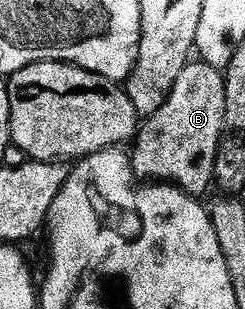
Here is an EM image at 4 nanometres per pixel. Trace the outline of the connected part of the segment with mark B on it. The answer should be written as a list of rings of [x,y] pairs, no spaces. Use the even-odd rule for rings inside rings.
[[[192,62],[181,70],[177,86],[157,114],[146,117],[133,141],[131,166],[143,182],[166,182],[196,198],[203,198],[215,184],[217,146],[225,118],[224,73],[202,62]]]

